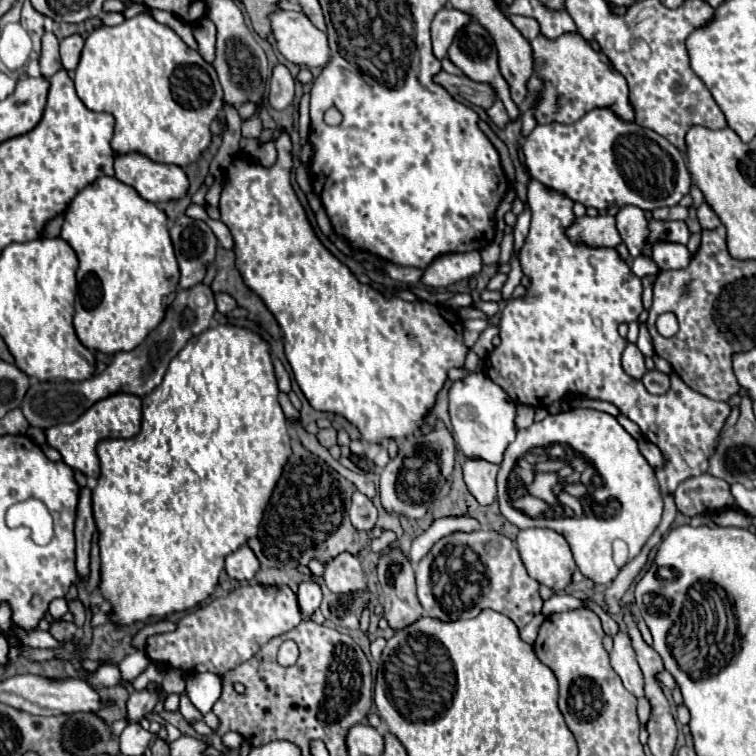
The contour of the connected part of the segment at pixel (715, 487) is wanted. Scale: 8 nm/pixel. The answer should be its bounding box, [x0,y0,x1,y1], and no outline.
[673,474,735,518]

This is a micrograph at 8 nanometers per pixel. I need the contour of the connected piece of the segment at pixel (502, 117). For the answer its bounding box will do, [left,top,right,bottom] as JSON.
[487,100,507,128]

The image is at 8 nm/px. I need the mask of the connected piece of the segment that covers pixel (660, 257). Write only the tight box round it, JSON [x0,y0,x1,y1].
[651,242,691,270]

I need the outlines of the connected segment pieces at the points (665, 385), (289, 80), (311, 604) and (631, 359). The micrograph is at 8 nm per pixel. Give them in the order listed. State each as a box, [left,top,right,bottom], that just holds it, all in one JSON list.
[[641,370,669,394],[269,64,295,110],[297,580,321,618],[623,344,645,378]]

